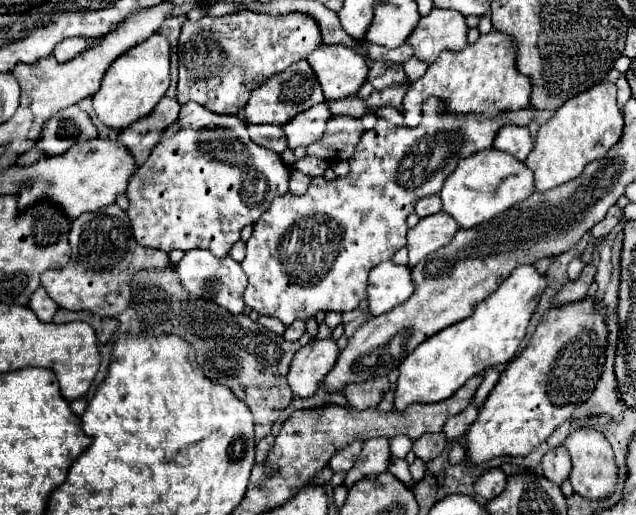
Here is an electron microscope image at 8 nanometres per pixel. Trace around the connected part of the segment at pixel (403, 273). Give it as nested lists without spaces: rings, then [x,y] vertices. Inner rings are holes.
[[[392,260],[378,264],[370,272],[368,282],[368,302],[372,316],[390,312],[394,306],[402,304],[414,294],[414,282],[410,266],[394,264]]]

